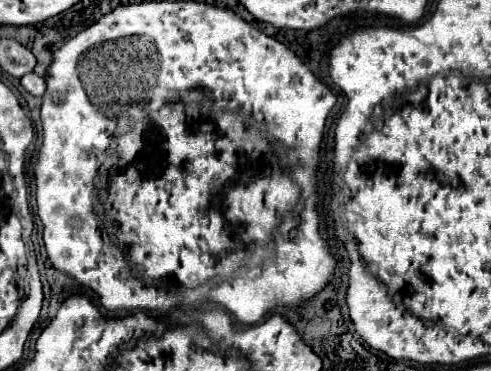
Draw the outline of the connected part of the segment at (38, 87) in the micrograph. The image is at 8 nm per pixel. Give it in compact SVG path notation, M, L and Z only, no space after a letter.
M29 72L29 74L21 76L19 82L33 96L43 96L43 92L45 92L45 80L41 76L37 76L35 72Z

